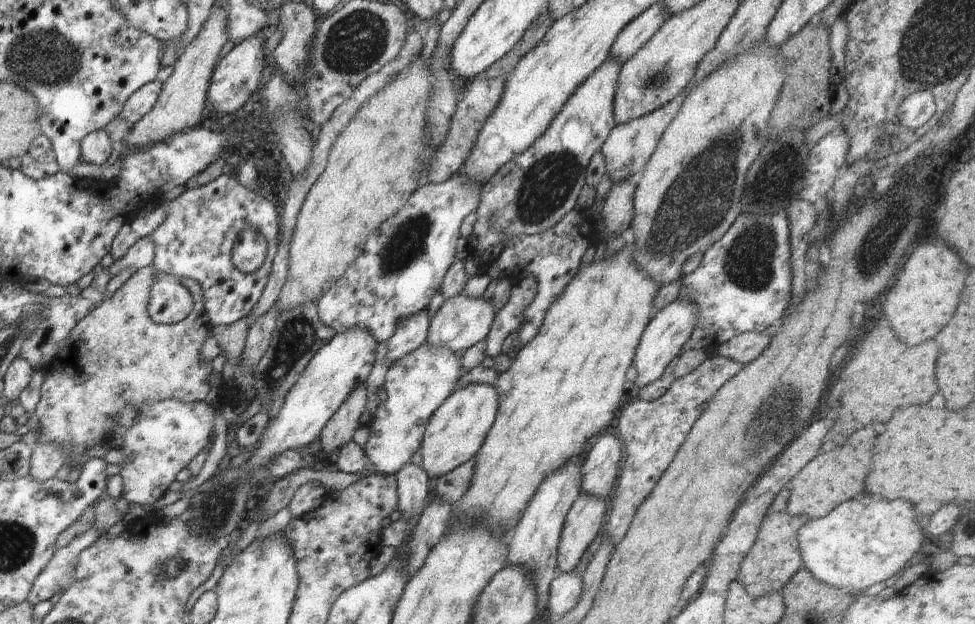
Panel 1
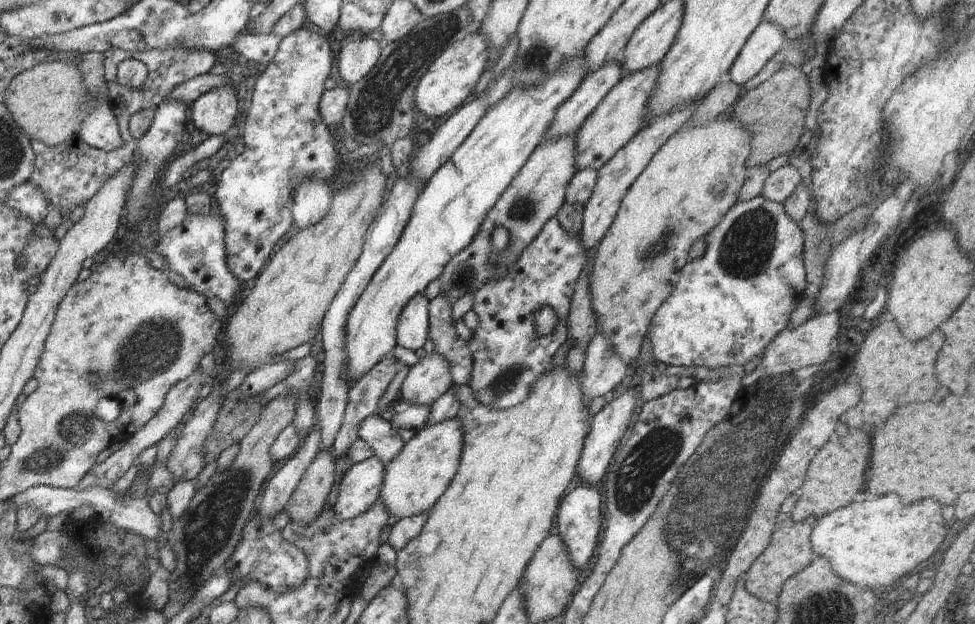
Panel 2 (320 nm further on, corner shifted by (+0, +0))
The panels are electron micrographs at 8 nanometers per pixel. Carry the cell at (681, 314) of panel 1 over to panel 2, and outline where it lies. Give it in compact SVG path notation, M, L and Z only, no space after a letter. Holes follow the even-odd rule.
M629 387L627 391L616 400L608 401L607 406L594 415L590 424L590 432L584 439L583 449L576 467L575 484L582 482L584 485L598 486L607 473L609 464L612 462L613 456L619 450L620 440L626 434L628 426L630 426L630 418L636 407L638 399L638 388Z

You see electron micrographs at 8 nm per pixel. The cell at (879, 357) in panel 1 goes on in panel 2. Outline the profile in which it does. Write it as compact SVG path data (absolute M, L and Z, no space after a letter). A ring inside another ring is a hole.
M891 317L888 320L883 318L864 340L860 354L856 356L856 368L853 368L853 378L857 382L860 380L864 390L862 402L866 404L866 410L862 410L862 416L866 412L866 416L874 416L872 422L884 422L898 406L932 400L938 388L934 362L944 342L944 333L938 329L924 340L910 342L900 334L898 325Z

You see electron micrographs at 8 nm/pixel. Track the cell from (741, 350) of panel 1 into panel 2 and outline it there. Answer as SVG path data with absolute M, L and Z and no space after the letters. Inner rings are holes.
M838 310L828 313L818 313L812 316L799 327L784 329L768 346L765 348L762 362L757 362L756 370L751 374L745 374L741 378L742 387L748 387L756 383L758 379L766 374L768 376L791 374L794 370L802 366L812 366L812 364L824 364L830 358L830 350L834 338L838 336L840 330L840 316Z

